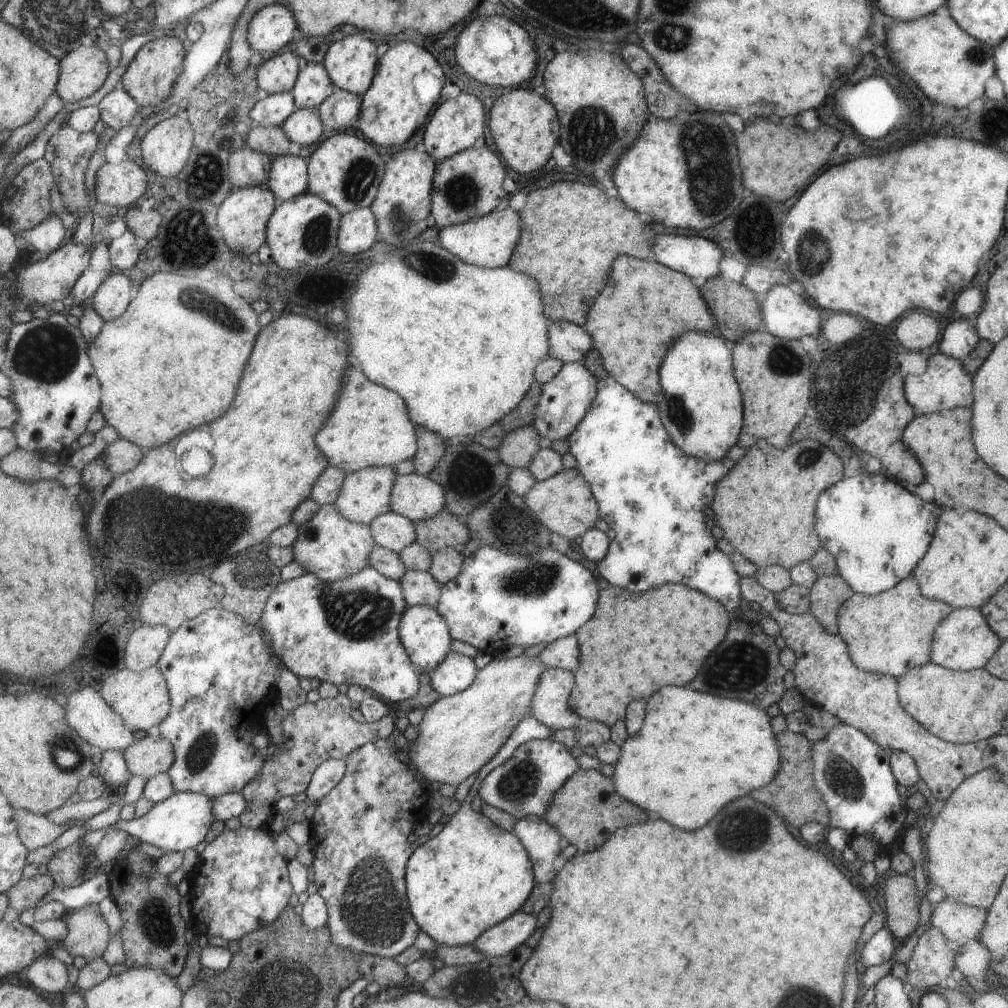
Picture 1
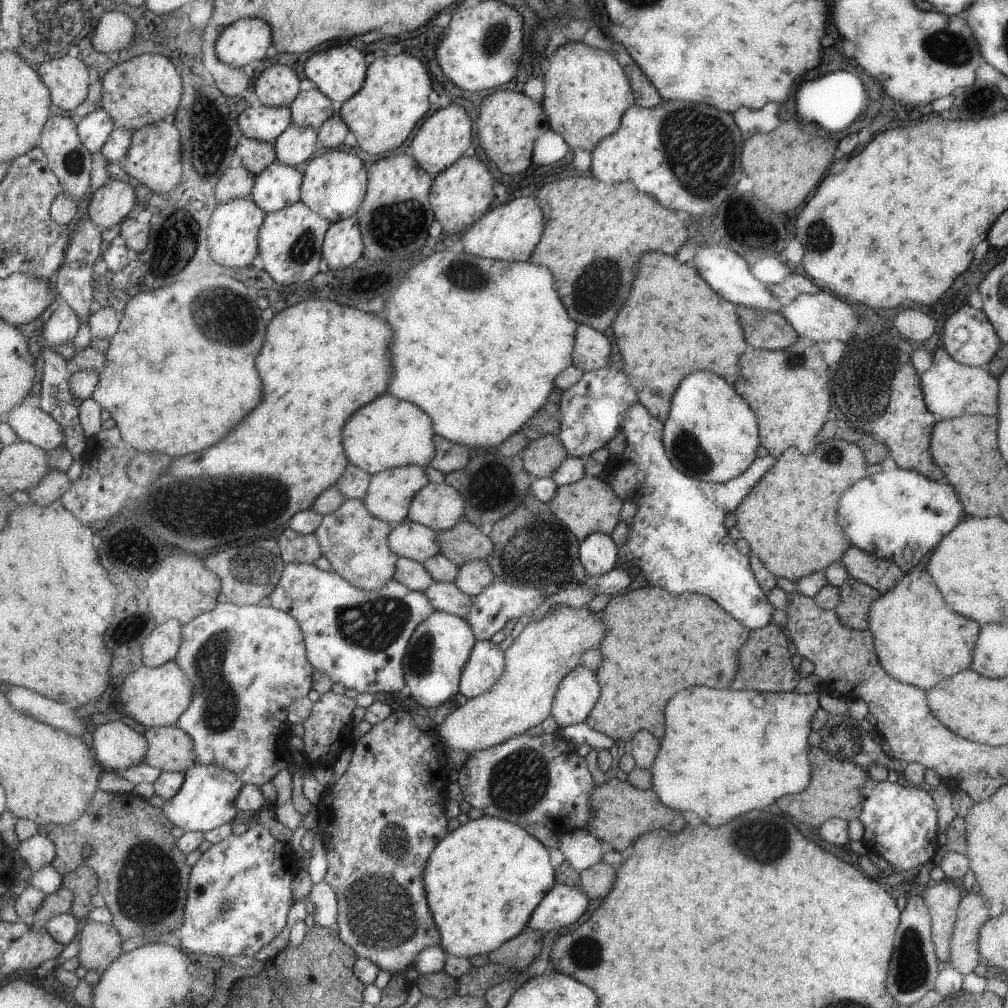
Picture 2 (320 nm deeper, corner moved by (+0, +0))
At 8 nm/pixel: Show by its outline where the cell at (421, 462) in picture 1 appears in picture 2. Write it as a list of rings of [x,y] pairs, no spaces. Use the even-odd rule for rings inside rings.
[[[438,435],[431,436],[433,458],[427,466],[444,475],[462,470],[473,453],[464,445],[446,440]]]

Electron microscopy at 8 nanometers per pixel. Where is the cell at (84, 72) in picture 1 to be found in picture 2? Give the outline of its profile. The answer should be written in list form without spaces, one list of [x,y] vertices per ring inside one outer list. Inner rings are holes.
[[[65,56],[39,65],[37,70],[50,87],[54,105],[63,111],[75,110],[87,98],[93,75],[82,59]]]

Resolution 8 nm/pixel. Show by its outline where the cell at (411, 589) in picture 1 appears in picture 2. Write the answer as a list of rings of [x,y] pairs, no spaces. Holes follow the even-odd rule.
[[[432,581],[425,590],[421,590],[421,594],[429,600],[434,611],[461,617],[469,610],[469,596],[452,582]]]

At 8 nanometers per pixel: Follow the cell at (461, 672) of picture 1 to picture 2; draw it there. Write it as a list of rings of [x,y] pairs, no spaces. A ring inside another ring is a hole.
[[[476,641],[470,661],[462,671],[458,685],[458,694],[465,698],[476,698],[486,693],[498,682],[505,669],[505,653],[497,645],[485,641]]]

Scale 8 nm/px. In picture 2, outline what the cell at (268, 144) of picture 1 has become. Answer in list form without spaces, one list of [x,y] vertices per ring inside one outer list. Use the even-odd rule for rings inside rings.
[[[248,137],[240,142],[236,155],[241,160],[241,166],[249,168],[255,175],[261,174],[278,160],[275,142]]]

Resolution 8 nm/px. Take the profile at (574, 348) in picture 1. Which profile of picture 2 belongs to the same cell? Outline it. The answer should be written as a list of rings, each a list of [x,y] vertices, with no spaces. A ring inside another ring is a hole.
[[[578,324],[573,334],[571,365],[582,372],[607,366],[611,346],[607,338],[589,326]]]

